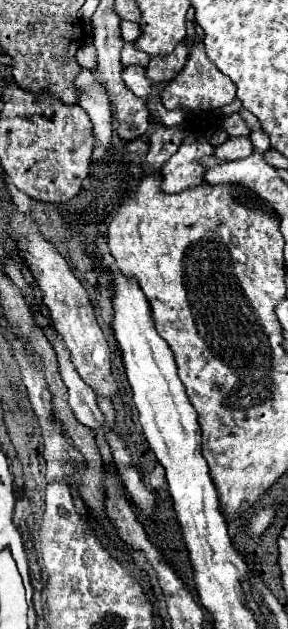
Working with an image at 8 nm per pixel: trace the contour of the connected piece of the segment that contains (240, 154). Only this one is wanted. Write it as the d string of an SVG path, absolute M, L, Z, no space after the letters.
M241 136L241 138L229 138L229 140L223 142L221 146L217 146L213 154L215 154L217 158L221 158L221 160L231 162L231 160L245 158L245 156L249 156L251 152L255 152L251 140L249 140L247 136Z

